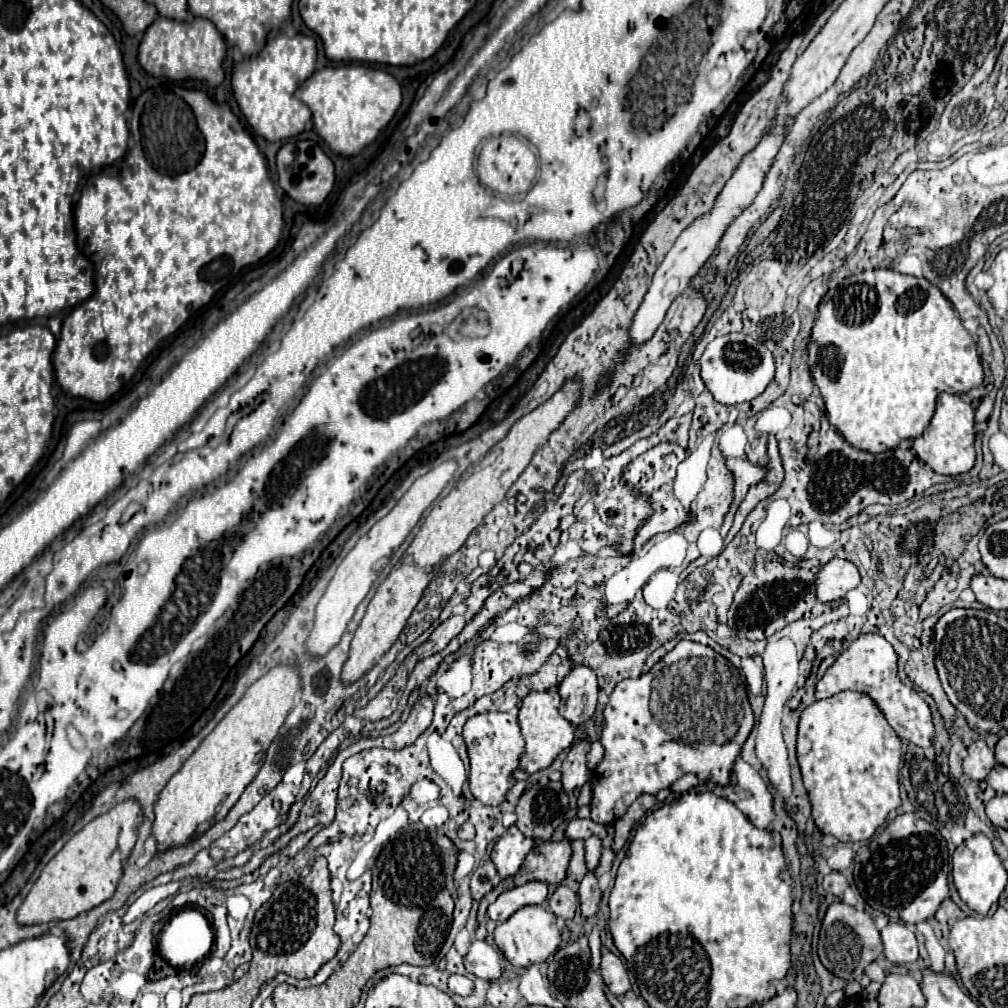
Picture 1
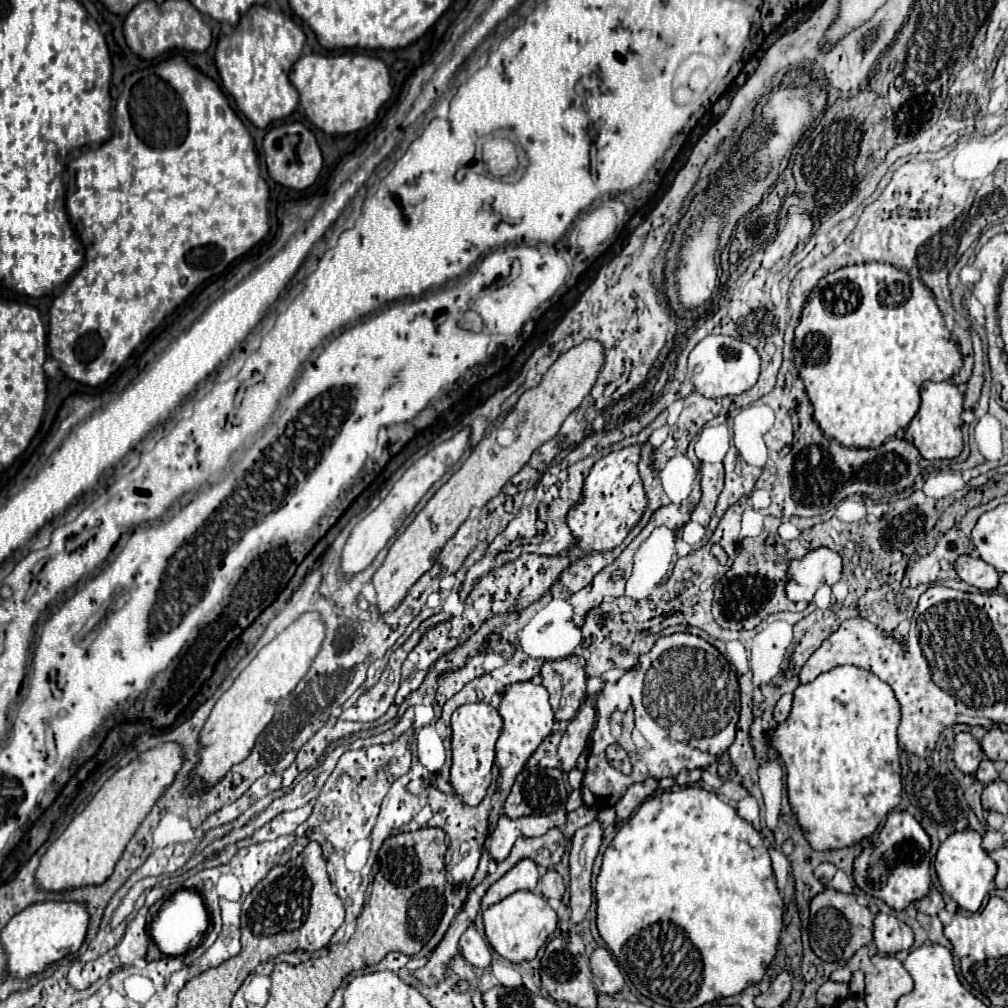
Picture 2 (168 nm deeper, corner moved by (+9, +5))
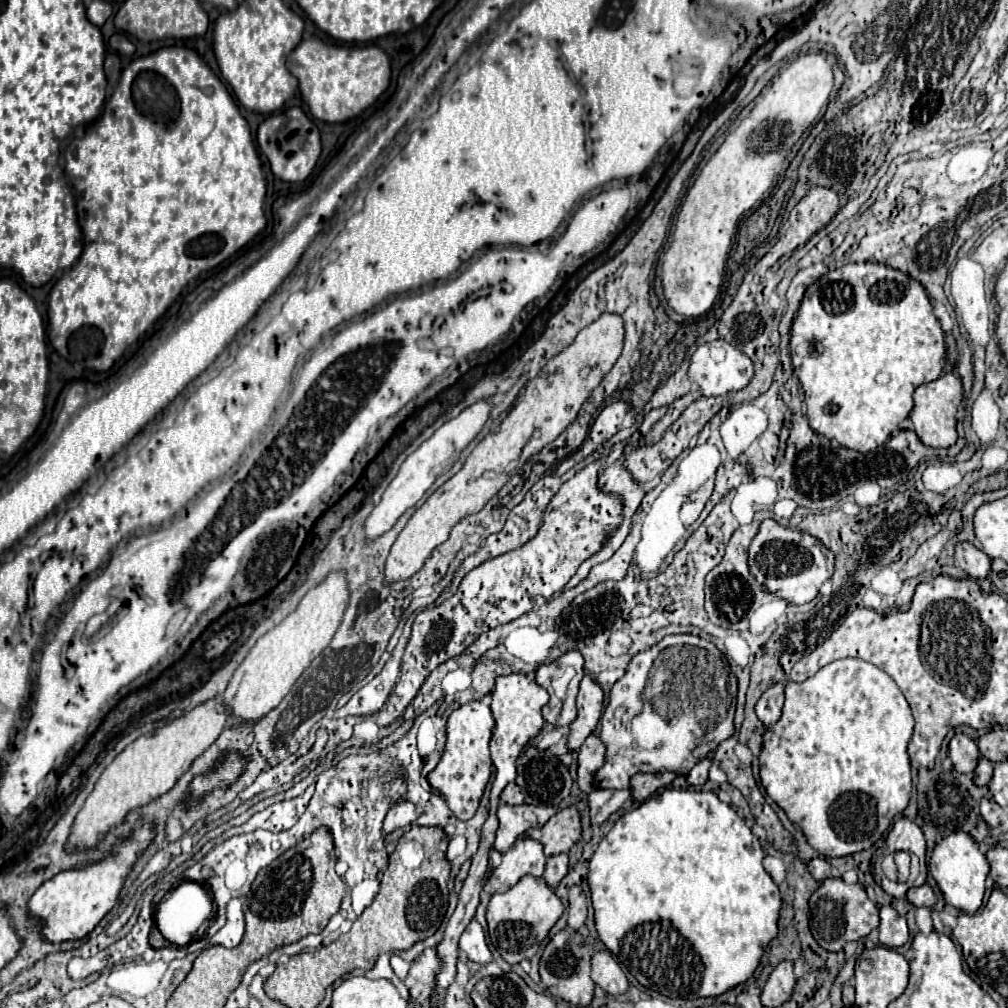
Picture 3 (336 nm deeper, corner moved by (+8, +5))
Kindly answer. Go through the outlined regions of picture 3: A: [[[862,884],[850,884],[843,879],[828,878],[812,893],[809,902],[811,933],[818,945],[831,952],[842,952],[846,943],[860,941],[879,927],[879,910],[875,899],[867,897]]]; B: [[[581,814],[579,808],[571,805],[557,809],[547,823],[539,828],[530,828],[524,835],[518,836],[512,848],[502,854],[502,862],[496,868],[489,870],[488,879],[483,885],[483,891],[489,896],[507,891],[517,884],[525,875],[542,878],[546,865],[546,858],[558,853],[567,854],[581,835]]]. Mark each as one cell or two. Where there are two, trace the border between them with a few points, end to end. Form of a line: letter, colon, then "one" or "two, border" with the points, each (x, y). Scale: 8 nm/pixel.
A: one
B: two, border (525, 834), (536, 838), (542, 844), (546, 857)

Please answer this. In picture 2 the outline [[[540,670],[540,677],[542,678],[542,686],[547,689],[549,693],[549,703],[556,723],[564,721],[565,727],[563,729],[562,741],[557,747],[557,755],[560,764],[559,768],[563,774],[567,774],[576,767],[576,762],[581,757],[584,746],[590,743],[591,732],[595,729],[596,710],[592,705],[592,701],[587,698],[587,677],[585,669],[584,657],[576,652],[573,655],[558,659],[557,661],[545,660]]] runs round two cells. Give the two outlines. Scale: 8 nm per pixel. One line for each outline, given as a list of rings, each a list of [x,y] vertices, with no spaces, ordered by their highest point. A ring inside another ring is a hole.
[[[576,652],[557,661],[545,660],[543,664],[539,673],[541,685],[549,693],[556,723],[566,724],[576,717],[581,703],[588,699],[584,657]]]
[[[587,699],[581,703],[581,707],[574,719],[566,723],[563,729],[562,741],[557,747],[559,768],[563,774],[567,774],[576,767],[576,762],[581,757],[584,746],[590,743],[591,732],[595,729],[596,710],[592,701]]]

